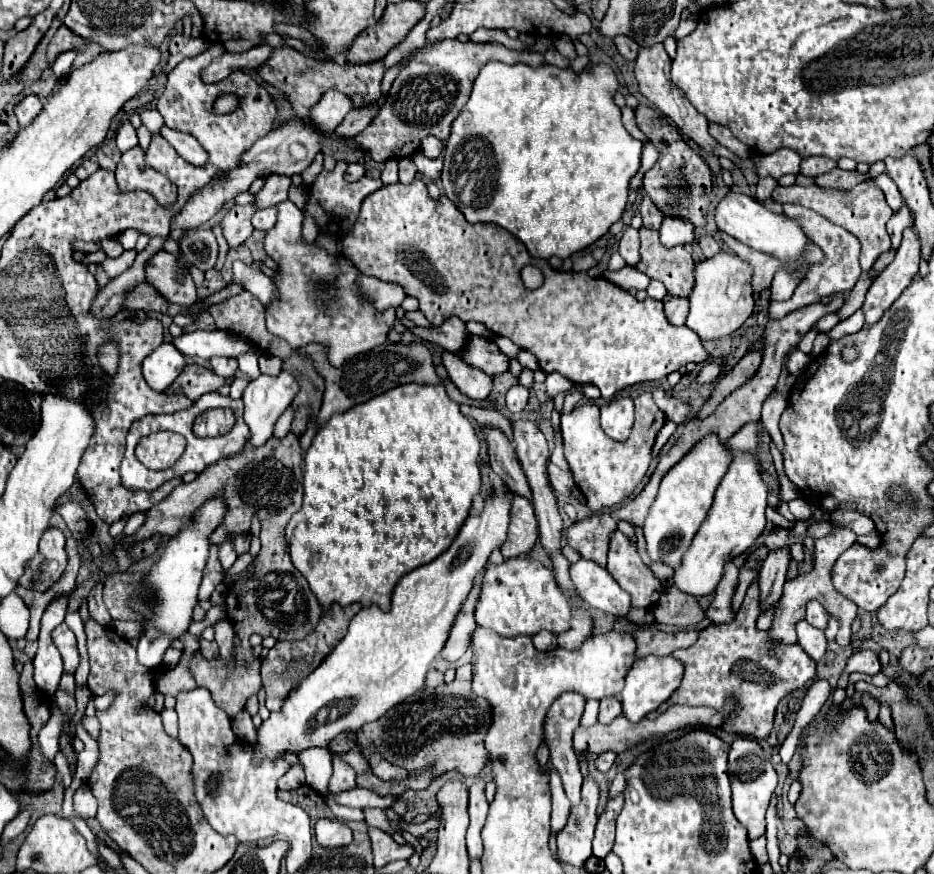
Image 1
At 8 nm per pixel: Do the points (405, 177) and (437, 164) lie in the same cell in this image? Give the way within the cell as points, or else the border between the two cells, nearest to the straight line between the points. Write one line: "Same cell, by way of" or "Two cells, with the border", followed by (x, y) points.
Two cells, with the border (412, 157), (413, 162), (415, 163), (415, 166), (418, 170), (418, 178)

